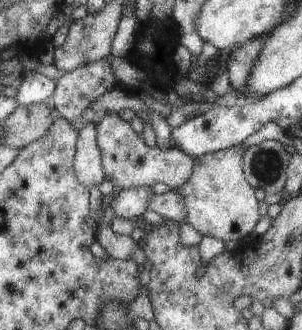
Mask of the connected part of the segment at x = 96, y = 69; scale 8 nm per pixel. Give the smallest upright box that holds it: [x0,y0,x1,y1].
[49,61,113,124]

